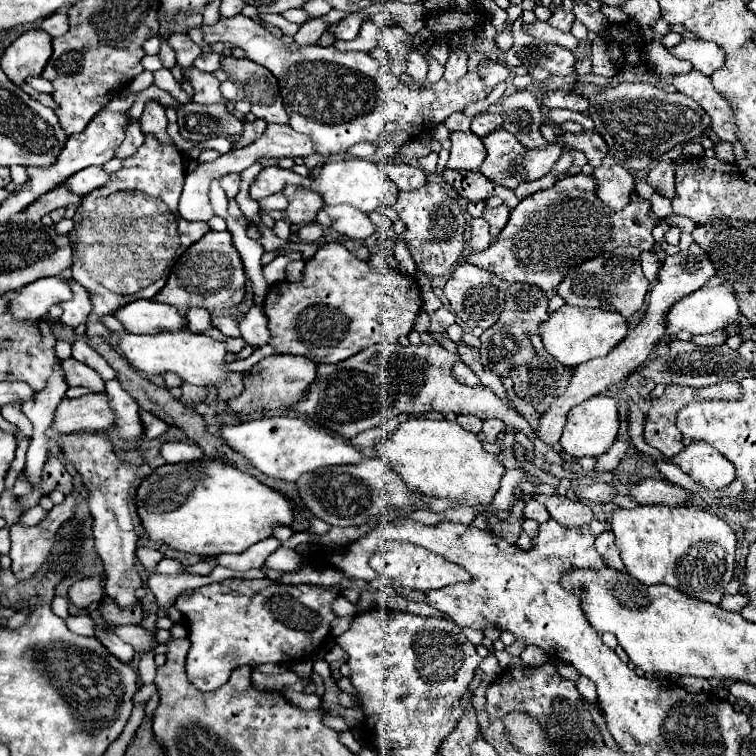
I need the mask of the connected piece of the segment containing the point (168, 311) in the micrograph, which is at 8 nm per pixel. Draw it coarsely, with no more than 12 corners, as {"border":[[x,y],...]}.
{"border":[[133,300],[115,318],[133,334],[183,330],[177,308]]}

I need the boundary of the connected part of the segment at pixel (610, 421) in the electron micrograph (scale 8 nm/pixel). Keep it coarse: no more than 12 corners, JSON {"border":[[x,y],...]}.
{"border":[[593,396],[567,414],[561,446],[599,458],[619,432],[619,402]]}

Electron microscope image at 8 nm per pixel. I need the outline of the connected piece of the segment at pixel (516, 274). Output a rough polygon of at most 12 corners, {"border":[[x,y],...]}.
{"border":[[593,176],[521,200],[467,262],[507,282],[559,286],[617,246],[653,250],[661,218],[621,212]]}

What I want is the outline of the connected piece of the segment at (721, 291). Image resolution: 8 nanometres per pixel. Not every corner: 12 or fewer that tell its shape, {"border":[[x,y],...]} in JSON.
{"border":[[705,286],[667,316],[667,334],[711,334],[741,318],[733,288]]}

